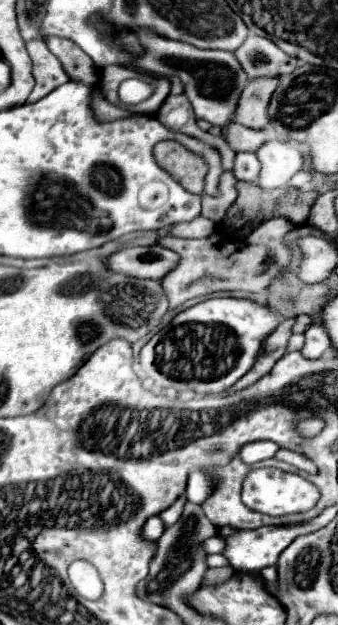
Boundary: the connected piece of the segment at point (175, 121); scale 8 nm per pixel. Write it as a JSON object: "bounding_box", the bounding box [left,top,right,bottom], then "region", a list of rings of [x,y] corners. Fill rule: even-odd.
{"bounding_box":[156,77,218,147],"region":[[[172,77],[170,81],[172,81],[172,91],[170,91],[168,99],[164,101],[164,105],[160,107],[160,111],[156,113],[156,119],[162,125],[166,125],[168,129],[172,129],[172,131],[180,131],[180,133],[192,135],[194,139],[204,139],[204,143],[208,143],[210,147],[218,147],[216,137],[212,137],[210,133],[198,129],[192,105],[188,103],[188,99],[184,95],[180,79]]]}

